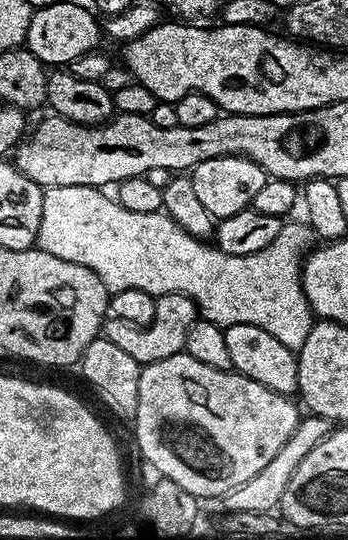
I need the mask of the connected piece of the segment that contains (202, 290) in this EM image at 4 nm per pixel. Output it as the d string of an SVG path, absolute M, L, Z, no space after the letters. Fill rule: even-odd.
M95 186L48 187L43 196L43 220L39 224L36 245L42 250L51 252L51 256L59 256L59 260L71 260L75 264L83 264L83 268L91 268L91 272L95 272L95 276L99 276L99 280L103 280L103 284L110 292L139 289L154 296L182 294L190 298L197 305L200 317L204 321L214 322L215 325L222 328L234 326L235 324L255 324L255 328L263 328L263 332L271 332L271 336L275 336L275 340L279 340L279 344L287 344L287 348L291 348L294 352L303 348L304 342L307 341L307 332L311 332L315 321L313 309L309 306L307 296L301 287L303 263L315 242L313 229L308 224L304 221L286 221L282 225L279 236L275 236L275 240L271 240L271 244L267 244L267 248L259 248L259 252L251 252L247 256L231 256L227 252L214 248L208 241L183 232L183 228L179 228L179 224L175 224L175 220L171 220L168 214L164 212L127 212L127 208L123 208L117 203L116 197L109 195L108 198L105 194L108 193L104 189Z

